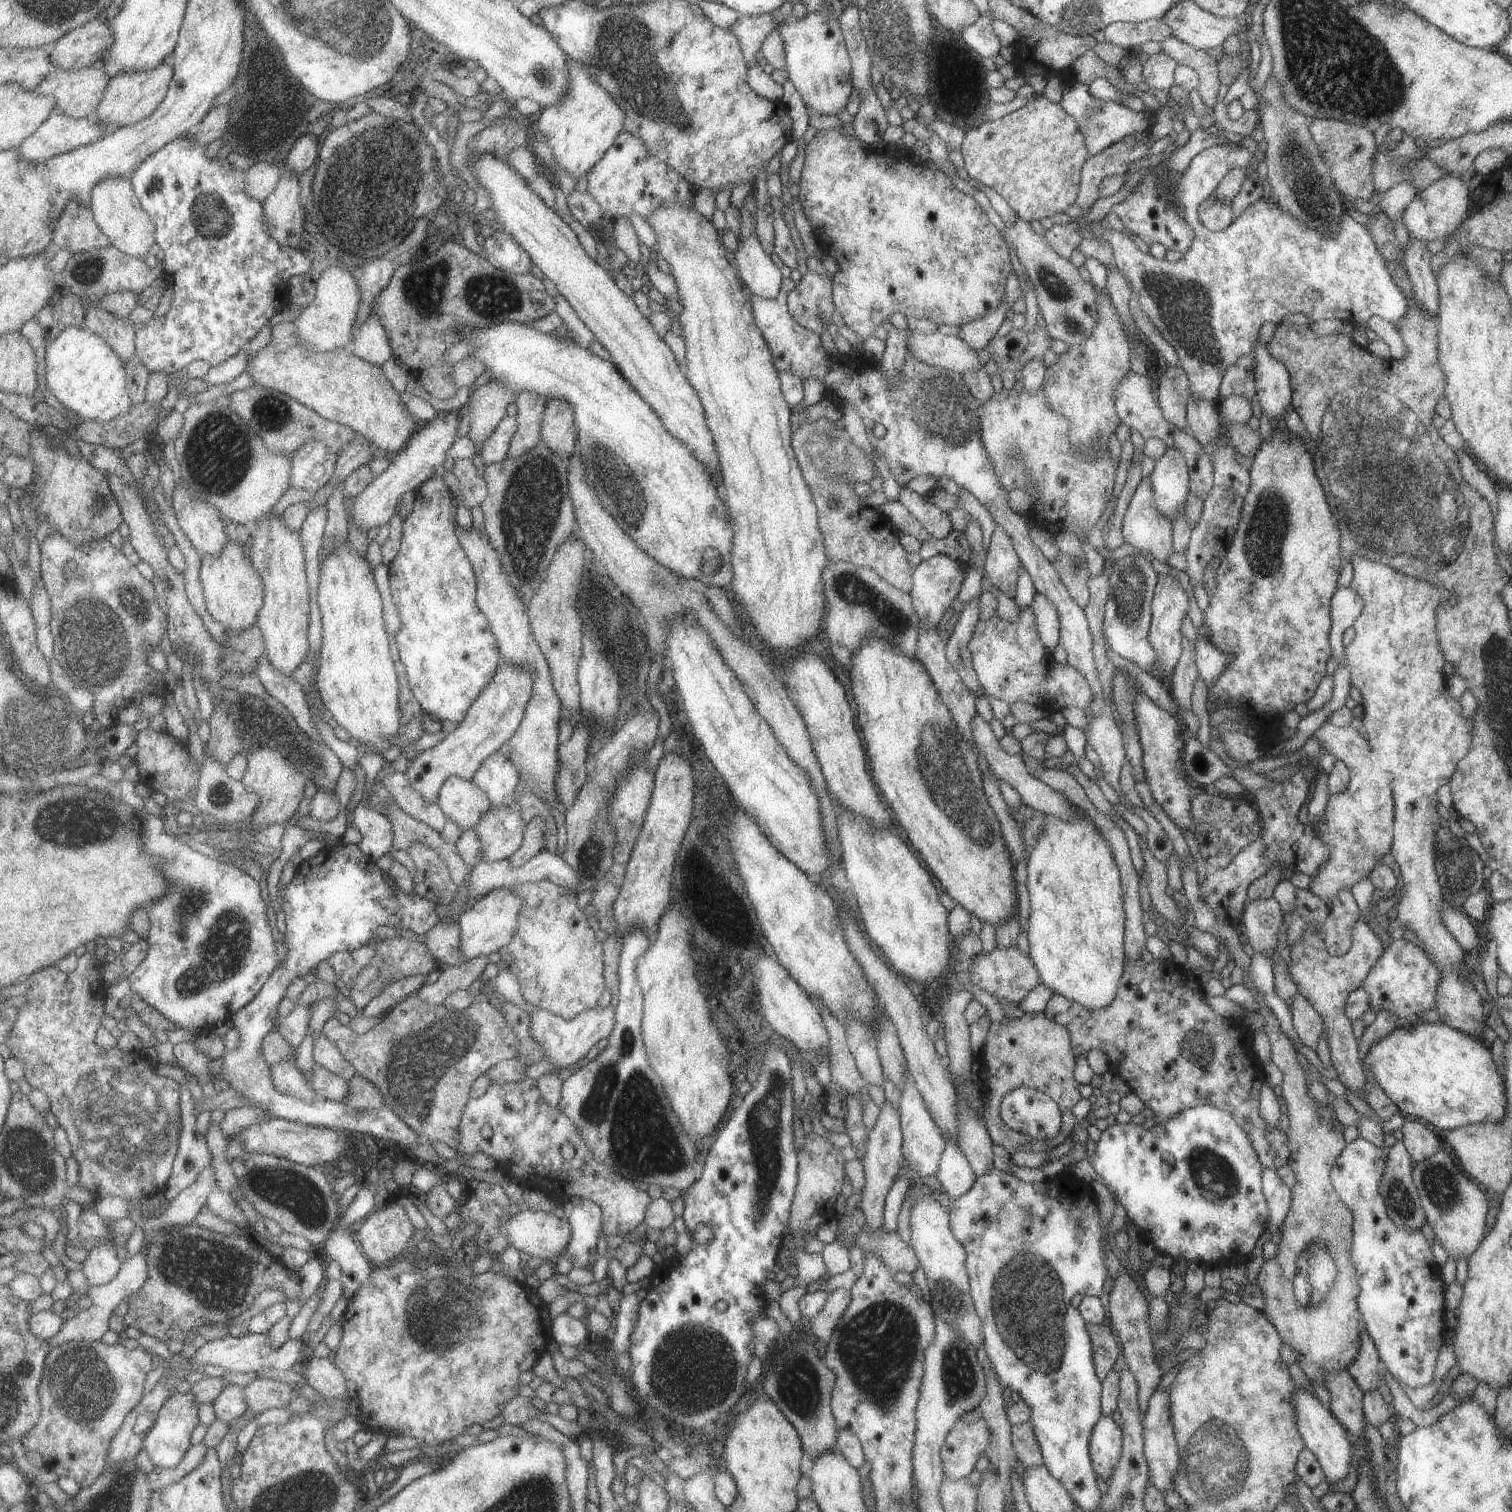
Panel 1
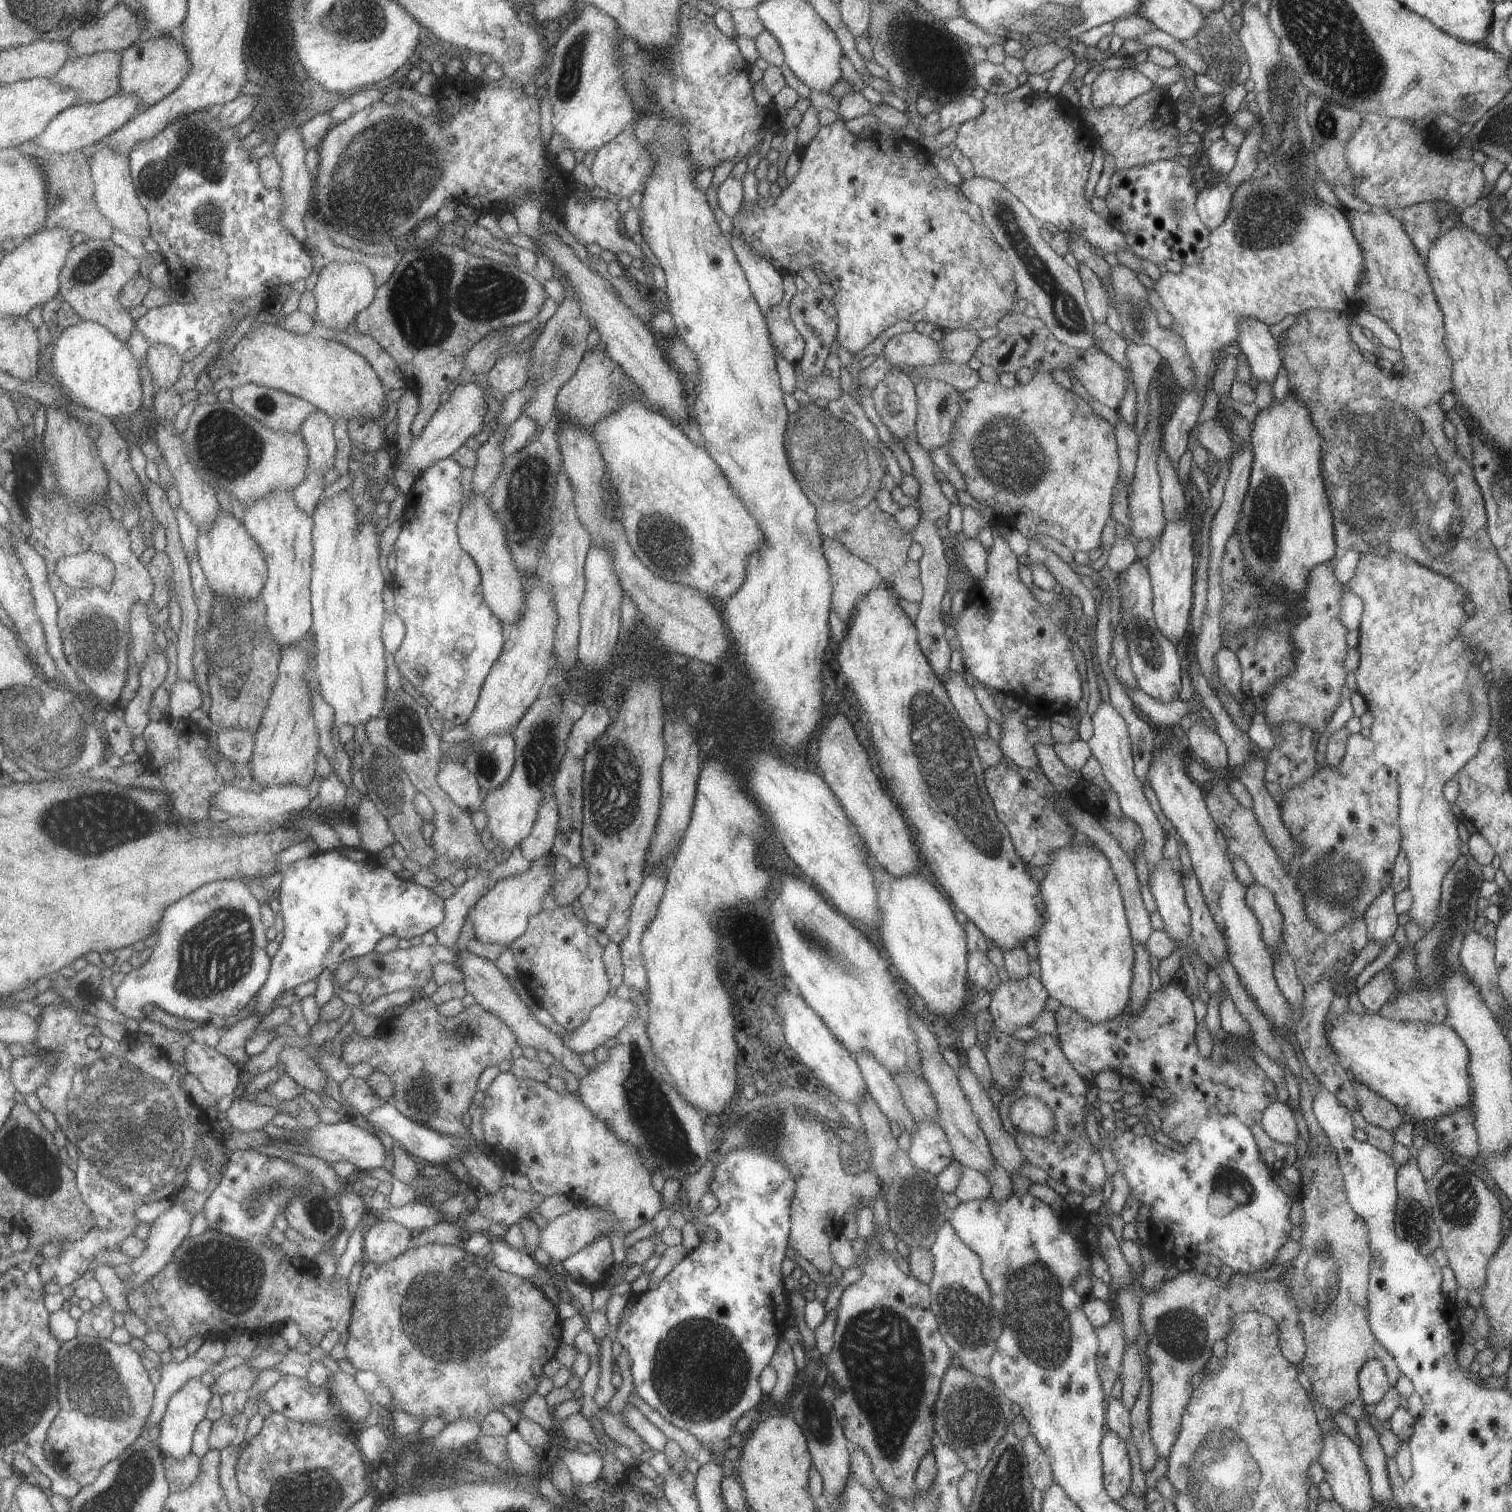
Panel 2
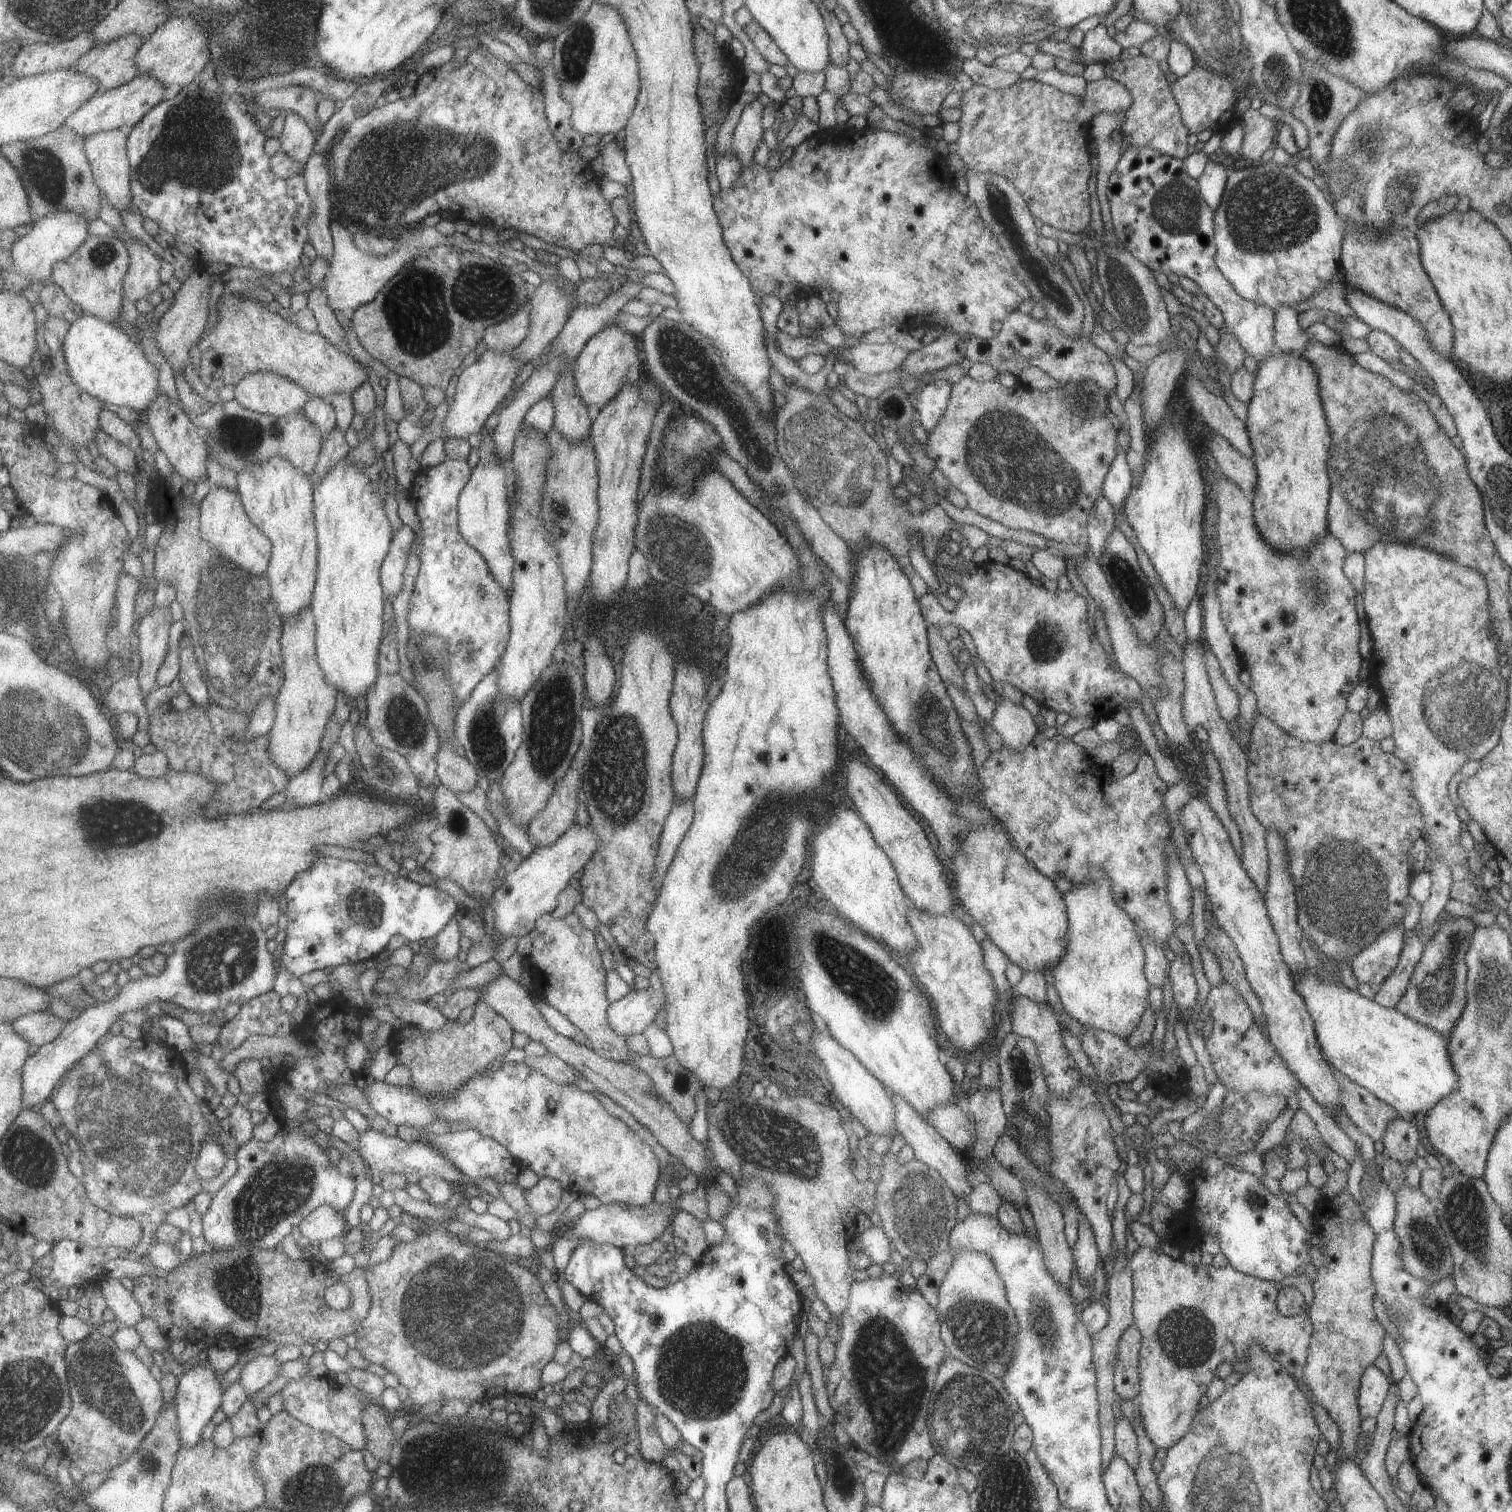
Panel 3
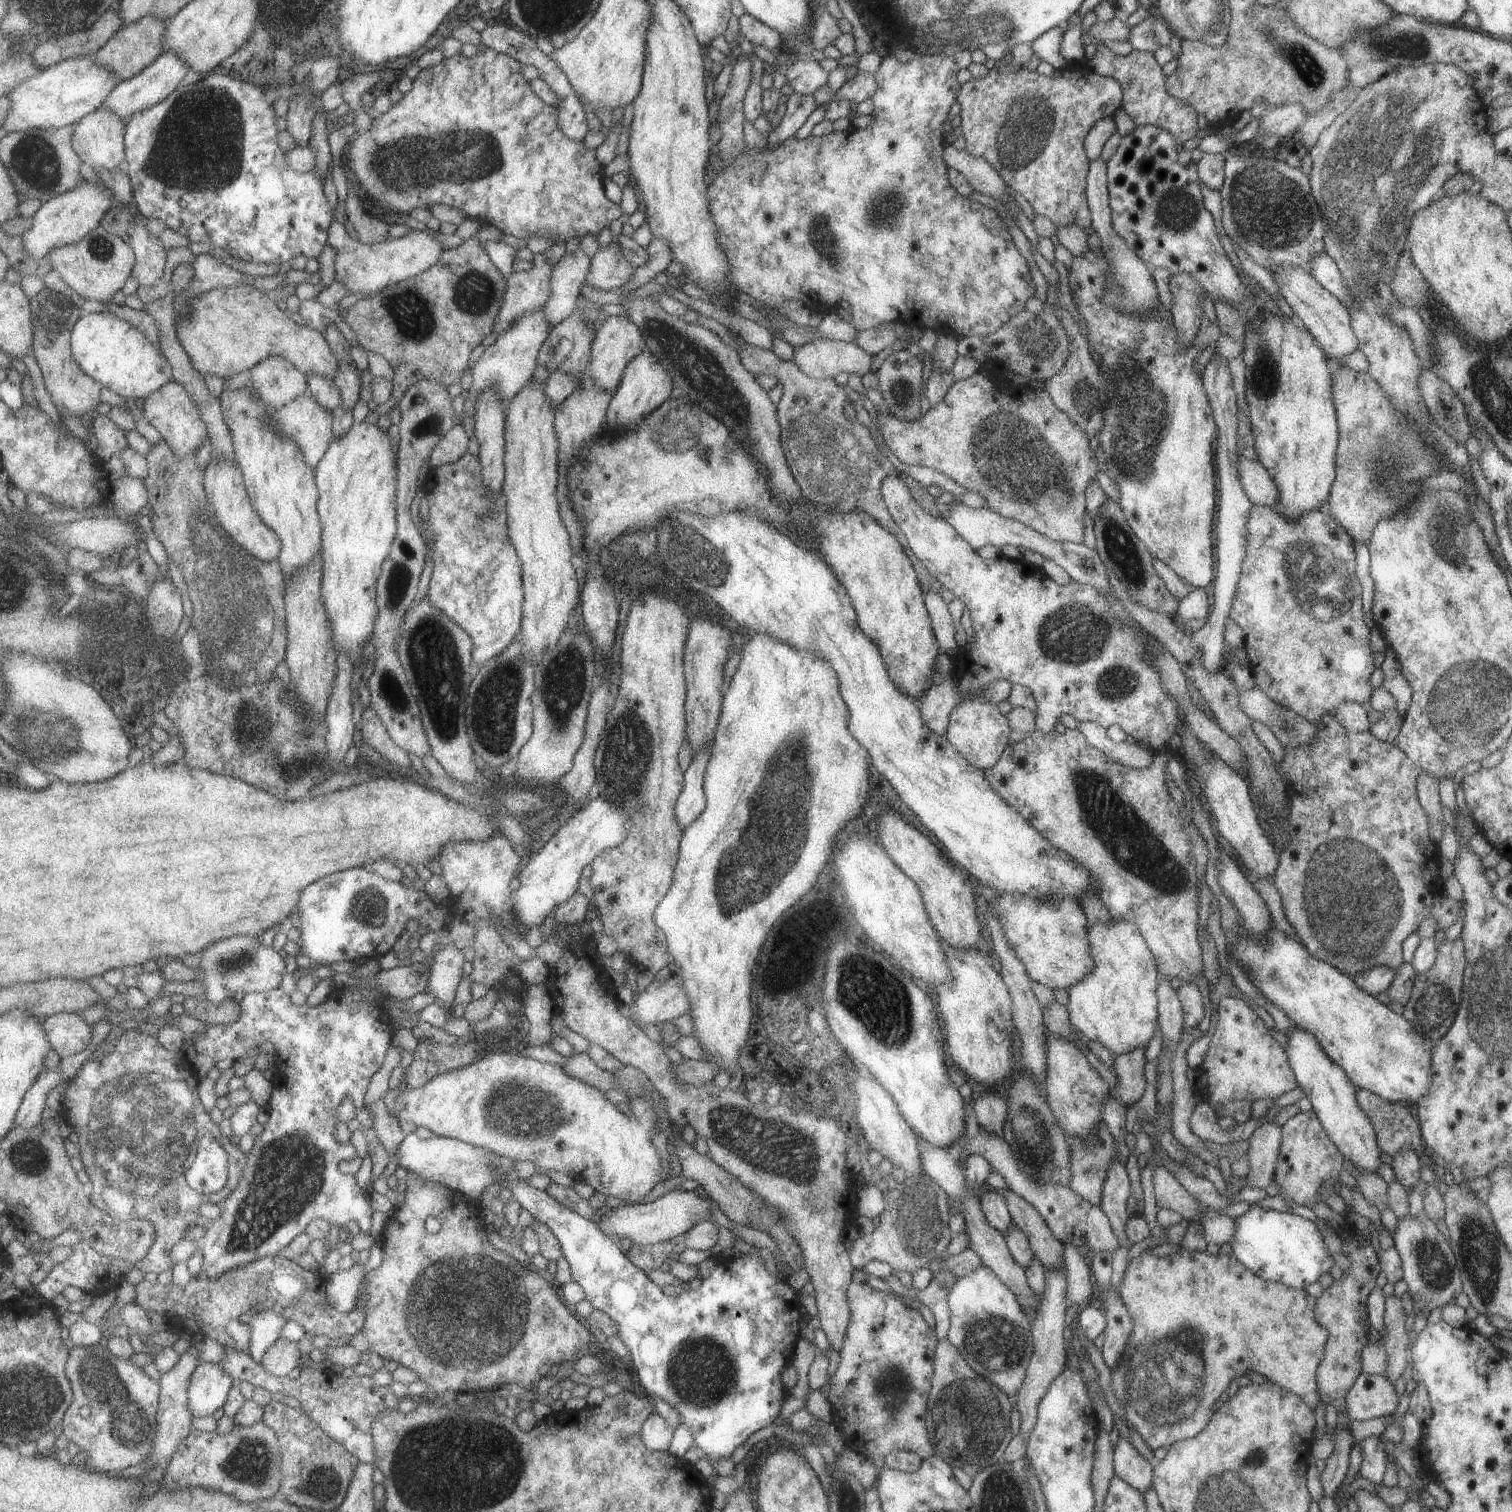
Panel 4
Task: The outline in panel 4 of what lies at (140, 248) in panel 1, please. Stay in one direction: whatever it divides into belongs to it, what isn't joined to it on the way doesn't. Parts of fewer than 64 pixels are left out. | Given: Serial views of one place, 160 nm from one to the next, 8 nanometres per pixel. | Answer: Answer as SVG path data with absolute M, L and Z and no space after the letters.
M108 108L92 112L76 124L72 138L75 152L94 170L116 169L126 160L126 123L114 110Z

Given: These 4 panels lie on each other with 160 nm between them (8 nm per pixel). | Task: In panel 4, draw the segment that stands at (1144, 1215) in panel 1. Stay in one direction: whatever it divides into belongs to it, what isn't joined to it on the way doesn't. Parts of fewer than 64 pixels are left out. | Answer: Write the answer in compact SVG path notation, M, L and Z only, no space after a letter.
M1253 1205L1244 1215L1233 1218L1236 1224L1234 1235L1227 1240L1232 1248L1232 1255L1245 1268L1253 1274L1260 1276L1263 1280L1284 1284L1285 1286L1304 1290L1306 1286L1315 1282L1321 1274L1329 1273L1329 1268L1334 1265L1323 1238L1314 1222L1303 1219L1298 1215L1290 1213L1278 1213L1273 1210L1264 1210Z

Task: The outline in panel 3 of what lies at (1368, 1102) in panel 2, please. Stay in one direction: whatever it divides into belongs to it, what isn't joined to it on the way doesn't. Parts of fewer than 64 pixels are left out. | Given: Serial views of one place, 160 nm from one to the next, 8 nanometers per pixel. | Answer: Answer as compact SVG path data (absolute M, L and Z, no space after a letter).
M1399 1115L1389 1121L1381 1141L1385 1157L1394 1160L1402 1167L1415 1162L1419 1136L1410 1118Z

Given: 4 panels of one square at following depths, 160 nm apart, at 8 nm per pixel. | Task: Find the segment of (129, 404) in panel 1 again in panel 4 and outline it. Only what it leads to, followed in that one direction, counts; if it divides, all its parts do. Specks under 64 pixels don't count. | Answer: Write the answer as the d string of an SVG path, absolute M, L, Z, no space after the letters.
M111 312L87 313L75 325L72 336L74 357L83 370L125 399L145 399L174 379L174 366L147 335L127 319Z

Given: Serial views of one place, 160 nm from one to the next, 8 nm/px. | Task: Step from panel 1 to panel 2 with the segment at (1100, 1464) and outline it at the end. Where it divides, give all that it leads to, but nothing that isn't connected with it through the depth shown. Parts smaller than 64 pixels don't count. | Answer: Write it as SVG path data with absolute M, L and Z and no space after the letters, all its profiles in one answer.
M1110 1430L1103 1431L1099 1443L1105 1492L1116 1503L1123 1500L1131 1484L1131 1466L1125 1450L1126 1442Z

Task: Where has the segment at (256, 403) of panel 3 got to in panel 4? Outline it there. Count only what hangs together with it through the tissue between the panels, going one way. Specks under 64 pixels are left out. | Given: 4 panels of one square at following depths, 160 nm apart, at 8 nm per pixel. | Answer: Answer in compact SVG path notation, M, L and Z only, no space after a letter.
M273 355L262 360L261 363L252 368L249 384L255 387L256 397L263 399L268 408L276 411L286 407L287 404L298 399L300 396L309 394L308 379L309 376L307 374L284 356Z

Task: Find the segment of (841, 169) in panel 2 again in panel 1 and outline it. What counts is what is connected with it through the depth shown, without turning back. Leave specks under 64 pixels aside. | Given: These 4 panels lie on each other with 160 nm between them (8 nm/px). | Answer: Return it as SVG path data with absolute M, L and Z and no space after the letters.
M819 129L804 147L804 163L798 180L798 201L802 211L810 224L815 238L827 240L823 252L833 257L837 265L837 271L832 276L832 301L834 308L843 318L844 325L859 334L864 340L872 336L873 330L885 322L893 312L901 312L906 318L924 318L939 326L940 324L953 324L953 326L966 325L969 321L980 319L983 315L994 311L1000 305L1005 294L1005 280L1011 273L1011 256L1009 256L1008 244L999 231L987 219L987 212L979 207L979 204L971 195L964 194L951 184L951 179L942 171L928 168L925 162L913 164L905 158L905 154L891 156L879 154L879 151L869 150L854 137L841 133L841 129Z

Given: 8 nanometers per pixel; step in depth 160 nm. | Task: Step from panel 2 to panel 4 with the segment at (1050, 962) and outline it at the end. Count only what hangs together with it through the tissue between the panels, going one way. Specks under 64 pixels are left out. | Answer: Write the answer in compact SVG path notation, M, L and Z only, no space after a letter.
M1113 921L1111 926L1095 924L1087 929L1092 969L1077 984L1069 987L1068 1020L1086 1040L1095 1040L1104 1046L1112 1057L1145 1047L1154 1035L1158 1024L1156 986L1163 976L1158 972L1151 951L1147 948L1138 928L1127 921Z

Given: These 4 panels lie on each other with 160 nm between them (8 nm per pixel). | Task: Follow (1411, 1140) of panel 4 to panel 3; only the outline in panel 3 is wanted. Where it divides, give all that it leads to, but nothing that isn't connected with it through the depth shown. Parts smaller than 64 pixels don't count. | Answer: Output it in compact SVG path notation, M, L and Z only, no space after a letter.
M1333 1068L1332 1071L1342 1086L1340 1101L1346 1116L1373 1143L1381 1141L1389 1121L1399 1116L1399 1113L1392 1106L1377 1100L1367 1089L1351 1082Z

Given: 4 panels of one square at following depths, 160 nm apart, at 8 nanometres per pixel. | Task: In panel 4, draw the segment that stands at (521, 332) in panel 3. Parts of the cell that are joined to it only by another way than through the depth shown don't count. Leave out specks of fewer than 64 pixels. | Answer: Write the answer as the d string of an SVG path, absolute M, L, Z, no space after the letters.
M543 253L531 257L532 267L528 271L512 272L506 278L504 295L498 310L493 331L497 335L527 311L544 306L550 295L552 265Z

